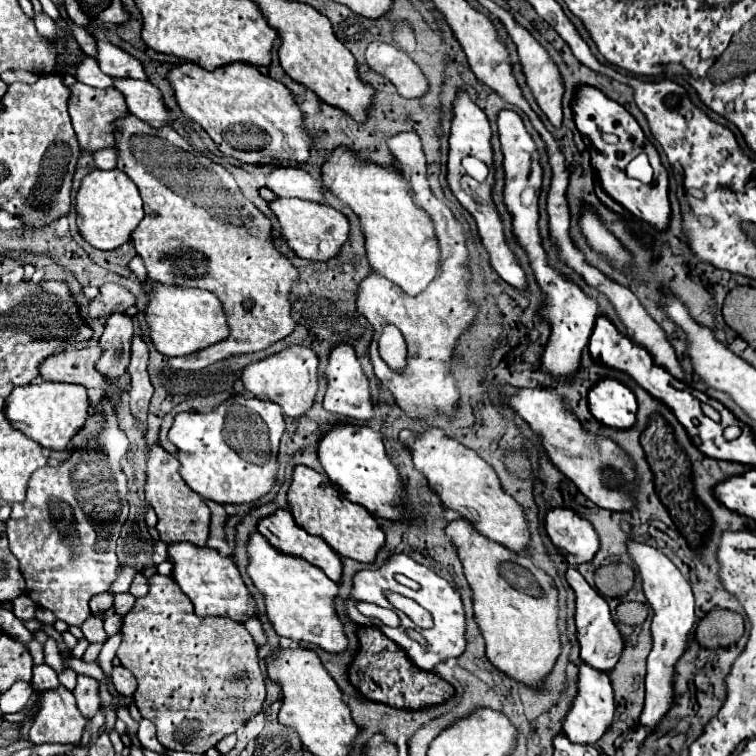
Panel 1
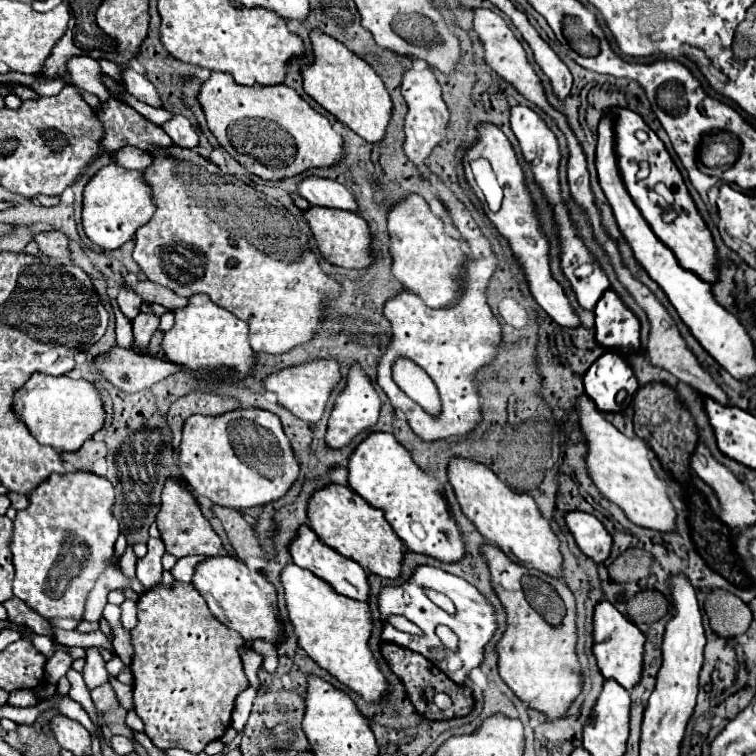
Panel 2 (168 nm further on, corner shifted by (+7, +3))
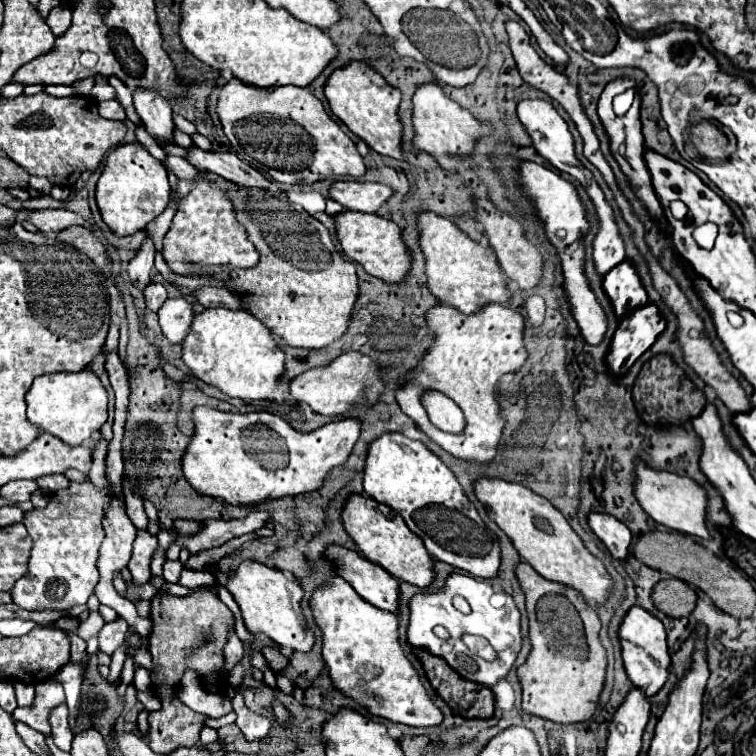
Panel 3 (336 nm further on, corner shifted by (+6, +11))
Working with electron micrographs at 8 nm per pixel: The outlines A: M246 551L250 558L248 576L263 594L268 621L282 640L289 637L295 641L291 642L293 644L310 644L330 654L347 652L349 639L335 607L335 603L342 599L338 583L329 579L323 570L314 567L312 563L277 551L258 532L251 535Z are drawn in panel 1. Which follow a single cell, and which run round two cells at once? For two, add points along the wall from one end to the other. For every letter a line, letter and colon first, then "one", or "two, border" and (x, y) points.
A: one

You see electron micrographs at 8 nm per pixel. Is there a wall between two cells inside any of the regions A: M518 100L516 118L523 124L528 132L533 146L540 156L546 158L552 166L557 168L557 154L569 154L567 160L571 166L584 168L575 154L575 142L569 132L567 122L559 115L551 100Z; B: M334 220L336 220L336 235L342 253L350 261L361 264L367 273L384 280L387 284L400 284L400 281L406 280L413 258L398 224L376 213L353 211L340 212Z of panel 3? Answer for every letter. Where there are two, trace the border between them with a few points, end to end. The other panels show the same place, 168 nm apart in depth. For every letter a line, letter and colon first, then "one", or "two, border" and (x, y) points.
A: one
B: one

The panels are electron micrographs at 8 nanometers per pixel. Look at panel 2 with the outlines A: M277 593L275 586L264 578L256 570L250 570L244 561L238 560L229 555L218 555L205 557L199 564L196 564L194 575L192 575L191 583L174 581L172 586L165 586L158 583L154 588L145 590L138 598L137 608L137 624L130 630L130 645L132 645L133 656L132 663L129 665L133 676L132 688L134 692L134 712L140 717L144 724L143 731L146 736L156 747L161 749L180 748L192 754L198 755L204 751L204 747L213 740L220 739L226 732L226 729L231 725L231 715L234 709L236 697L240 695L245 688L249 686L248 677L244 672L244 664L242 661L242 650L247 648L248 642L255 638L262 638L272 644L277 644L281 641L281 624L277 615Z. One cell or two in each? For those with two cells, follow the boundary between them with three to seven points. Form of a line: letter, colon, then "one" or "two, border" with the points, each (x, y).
A: two, border (191, 582), (209, 611), (222, 624), (229, 629), (233, 629), (247, 642)

